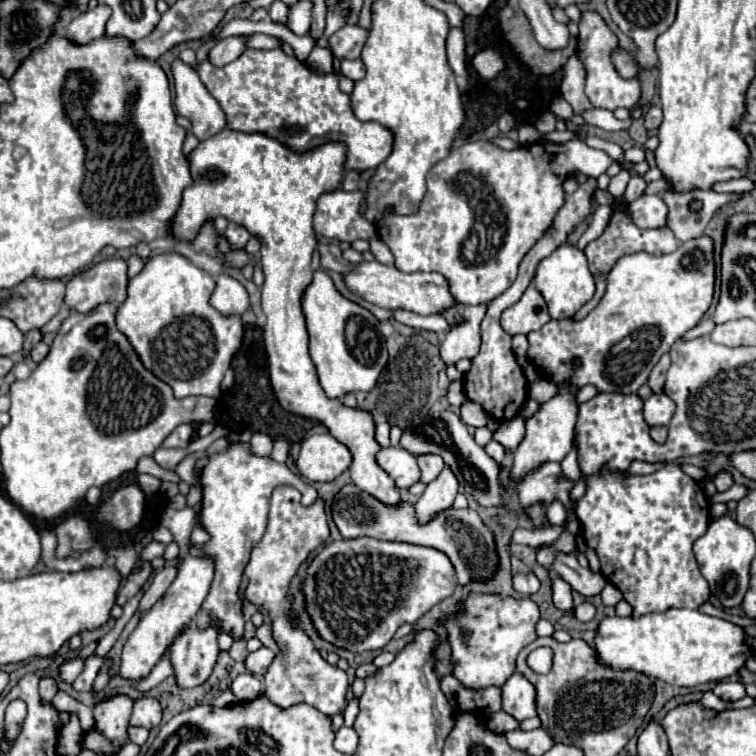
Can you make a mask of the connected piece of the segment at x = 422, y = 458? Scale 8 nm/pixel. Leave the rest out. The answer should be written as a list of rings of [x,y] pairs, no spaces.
[[[426,453],[426,455],[418,455],[418,465],[422,471],[422,481],[430,483],[434,481],[434,477],[438,477],[438,473],[442,471],[442,457],[434,455],[434,453]]]

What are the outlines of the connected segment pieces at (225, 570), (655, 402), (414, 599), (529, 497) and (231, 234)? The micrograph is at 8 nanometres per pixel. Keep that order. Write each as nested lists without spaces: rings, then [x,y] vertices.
[[[230,443],[226,451],[214,453],[208,457],[208,465],[200,473],[202,479],[202,513],[200,523],[212,535],[206,543],[208,557],[214,559],[216,575],[210,587],[210,593],[196,617],[196,625],[206,629],[206,625],[216,625],[214,617],[222,619],[226,631],[234,637],[242,637],[244,619],[242,619],[242,599],[238,599],[240,579],[244,565],[250,557],[250,549],[262,539],[268,521],[268,501],[276,487],[290,485],[302,493],[302,503],[314,503],[316,489],[302,481],[296,473],[284,463],[276,463],[270,457],[258,457],[250,451],[250,443]]]
[[[664,393],[650,395],[644,401],[644,419],[648,425],[668,425],[674,411],[676,411],[674,401]]]
[[[372,537],[342,539],[326,545],[310,563],[304,581],[306,607],[320,635],[326,641],[334,643],[336,647],[344,647],[354,653],[382,649],[392,639],[392,635],[400,625],[404,623],[414,625],[434,605],[448,599],[454,593],[454,587],[456,587],[456,571],[446,553],[424,545],[390,543]]]
[[[552,461],[538,465],[516,483],[522,505],[530,505],[534,501],[546,501],[546,505],[550,505],[554,497],[558,497],[566,507],[572,507],[568,499],[568,491],[572,485],[574,483],[560,477],[560,463]]]
[[[230,223],[230,225],[228,225],[228,229],[226,229],[226,237],[228,237],[228,241],[230,241],[230,245],[232,245],[232,247],[242,249],[242,247],[246,245],[246,241],[250,239],[250,233],[248,233],[248,229],[246,229],[246,227],[236,225],[236,223]]]

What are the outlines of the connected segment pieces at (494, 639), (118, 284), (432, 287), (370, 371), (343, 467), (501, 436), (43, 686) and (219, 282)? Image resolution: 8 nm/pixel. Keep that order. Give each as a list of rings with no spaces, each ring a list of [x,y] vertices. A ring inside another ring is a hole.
[[[470,595],[466,599],[466,613],[446,623],[454,657],[454,677],[470,689],[502,685],[514,673],[514,661],[520,649],[536,639],[538,621],[538,605],[530,599]]]
[[[106,259],[74,275],[66,285],[66,305],[86,313],[102,303],[120,307],[128,297],[128,263],[124,259]]]
[[[378,261],[360,263],[352,273],[344,275],[346,285],[366,301],[384,309],[408,309],[418,315],[442,315],[446,309],[458,307],[450,293],[450,285],[440,273],[402,273],[396,267],[382,265]]]
[[[322,269],[314,271],[314,279],[302,293],[300,303],[310,335],[310,357],[324,393],[328,397],[342,397],[350,391],[370,391],[388,361],[386,339],[380,333],[378,319],[368,309],[346,299]]]
[[[312,435],[302,441],[298,455],[298,471],[310,483],[328,483],[348,471],[352,453],[346,445],[336,441],[332,435]]]
[[[516,415],[510,421],[502,423],[500,429],[494,433],[494,441],[502,443],[506,449],[516,449],[516,445],[522,441],[524,435],[524,417]]]
[[[44,675],[44,677],[40,679],[40,695],[42,695],[42,699],[44,699],[46,703],[52,701],[52,697],[56,695],[56,691],[58,691],[56,679],[54,679],[52,675]]]
[[[220,275],[216,279],[216,289],[210,297],[210,303],[222,315],[242,315],[248,309],[250,299],[248,299],[248,291],[238,279],[230,275]]]

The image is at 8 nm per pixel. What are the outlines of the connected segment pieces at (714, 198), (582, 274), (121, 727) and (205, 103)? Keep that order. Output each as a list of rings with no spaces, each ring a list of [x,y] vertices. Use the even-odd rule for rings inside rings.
[[[694,191],[666,193],[662,199],[668,205],[668,227],[674,231],[678,241],[690,241],[704,233],[704,227],[720,207],[742,197],[744,193]]]
[[[570,245],[558,247],[550,257],[538,263],[534,285],[542,293],[552,319],[570,319],[586,301],[592,299],[596,291],[594,277],[586,263],[586,255],[578,247],[570,247]]]
[[[116,693],[108,697],[106,701],[94,705],[94,721],[96,729],[104,733],[108,739],[112,739],[118,745],[124,745],[128,741],[126,727],[132,711],[132,699],[124,693]]]
[[[180,59],[172,63],[172,73],[176,85],[174,105],[182,117],[190,119],[192,135],[198,141],[204,141],[222,131],[226,127],[226,113],[222,113],[222,107],[210,97],[198,73]]]

